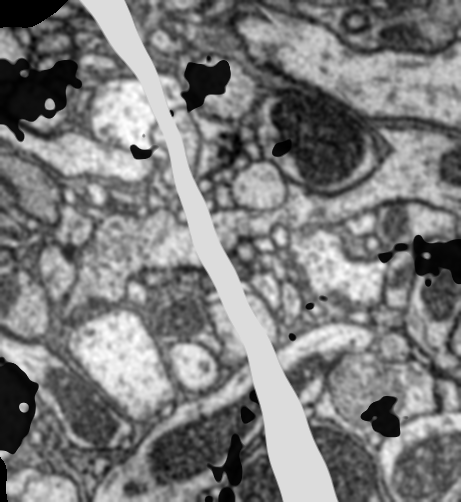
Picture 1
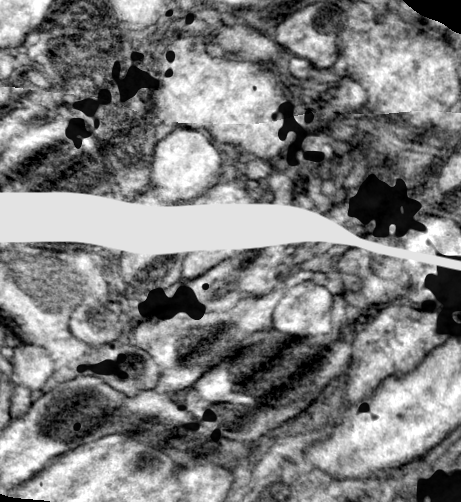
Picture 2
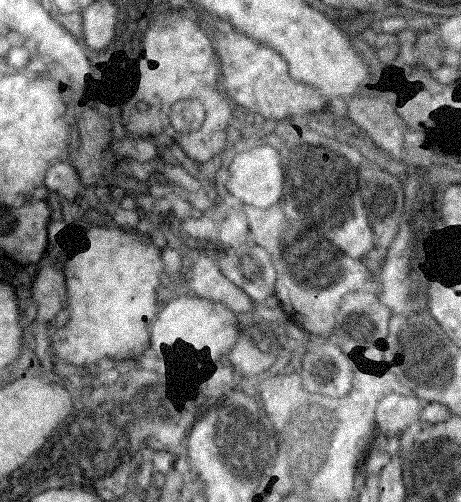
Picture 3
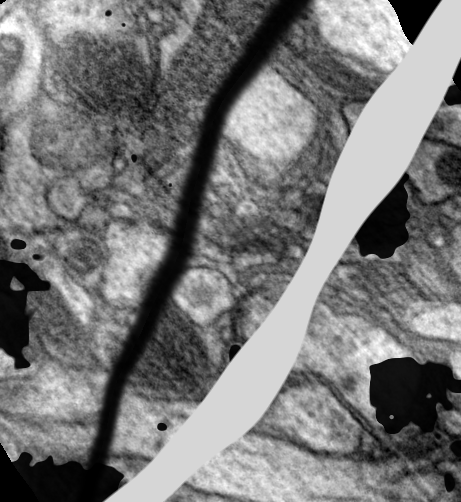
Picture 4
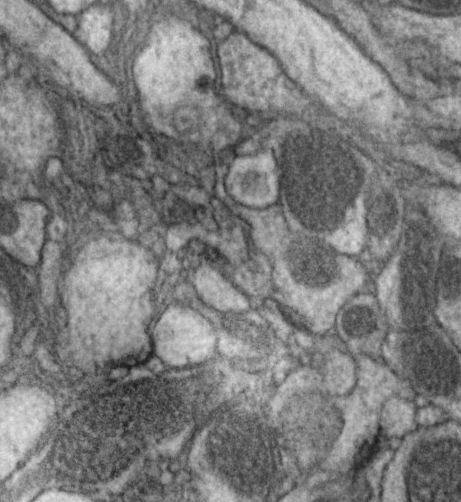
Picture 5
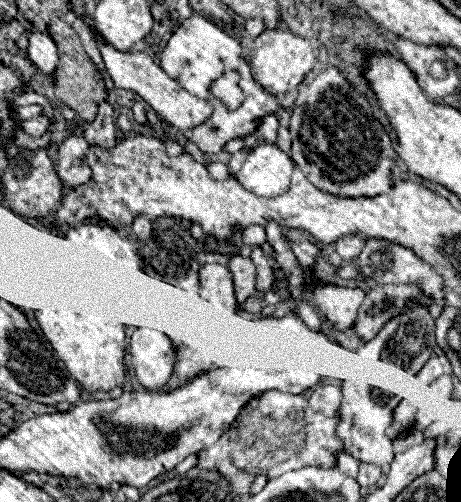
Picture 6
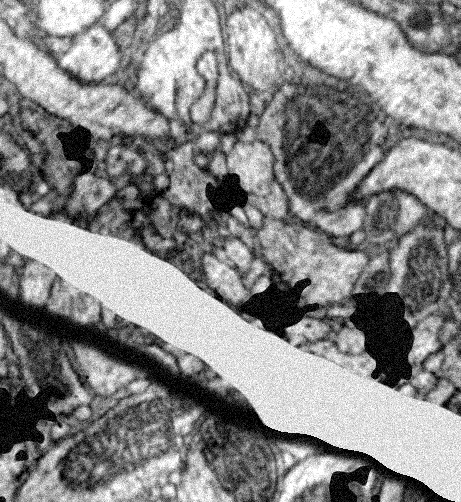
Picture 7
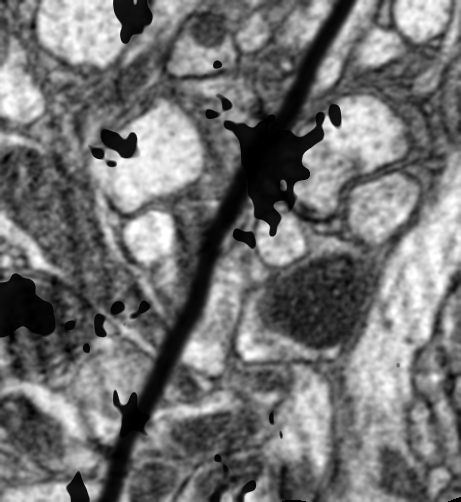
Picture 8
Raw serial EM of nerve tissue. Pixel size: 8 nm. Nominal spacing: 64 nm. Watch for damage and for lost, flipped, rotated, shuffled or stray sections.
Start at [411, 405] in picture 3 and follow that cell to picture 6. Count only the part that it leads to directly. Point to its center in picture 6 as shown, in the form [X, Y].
[369, 474]

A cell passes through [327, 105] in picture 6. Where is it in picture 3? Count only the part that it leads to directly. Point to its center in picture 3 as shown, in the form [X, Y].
[322, 177]

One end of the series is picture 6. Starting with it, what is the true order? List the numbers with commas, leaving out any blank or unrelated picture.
6, 1, 7, 8, 4, 5, 2, 3

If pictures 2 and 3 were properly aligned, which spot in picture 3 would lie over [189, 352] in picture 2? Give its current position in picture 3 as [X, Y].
[322, 274]

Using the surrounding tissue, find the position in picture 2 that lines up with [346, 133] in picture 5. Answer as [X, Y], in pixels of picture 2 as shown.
[314, 412]

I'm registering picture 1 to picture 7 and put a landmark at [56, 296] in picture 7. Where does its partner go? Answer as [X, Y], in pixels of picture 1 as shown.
[81, 280]

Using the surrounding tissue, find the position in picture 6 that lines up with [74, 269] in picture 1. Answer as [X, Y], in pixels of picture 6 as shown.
[93, 171]

